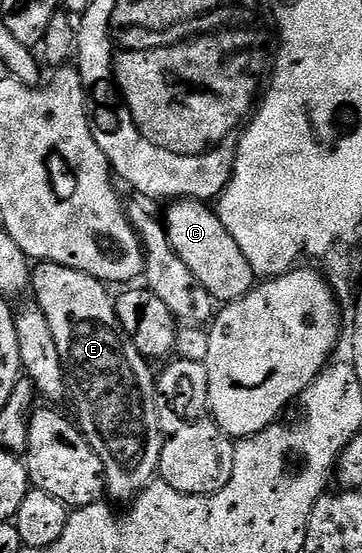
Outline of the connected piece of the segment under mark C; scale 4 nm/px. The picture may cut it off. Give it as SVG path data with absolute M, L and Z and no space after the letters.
M177 199L167 205L168 213L162 216L164 229L168 232L170 246L190 266L190 274L211 294L213 301L231 302L240 300L252 291L254 273L250 262L238 250L238 242L230 238L230 230L222 226L219 216L205 201Z

